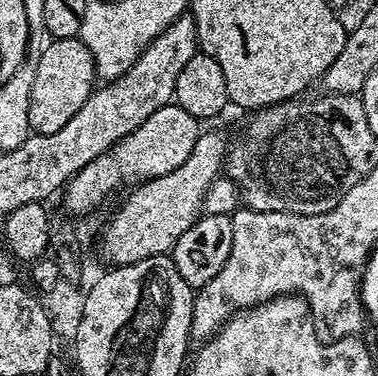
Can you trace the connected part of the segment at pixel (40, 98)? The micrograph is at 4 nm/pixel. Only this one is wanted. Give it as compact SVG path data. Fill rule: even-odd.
M80 38L54 39L47 49L43 49L43 57L39 57L39 69L35 69L29 110L33 131L39 135L50 135L63 129L63 125L67 125L67 121L71 121L71 117L83 109L93 94L96 79L97 66L93 64L93 57Z

